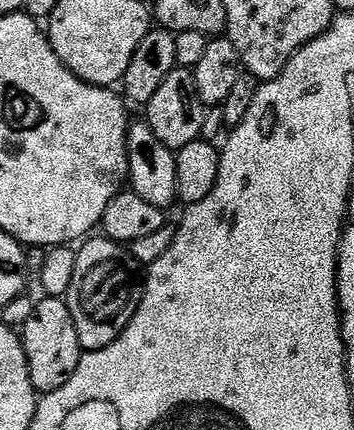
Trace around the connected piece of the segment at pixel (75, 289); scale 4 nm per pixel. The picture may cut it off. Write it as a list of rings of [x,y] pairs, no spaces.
[[[89,237],[76,250],[74,277],[66,295],[74,328],[78,328],[81,351],[101,350],[114,344],[126,324],[130,324],[134,312],[138,312],[141,293],[142,270],[131,253],[110,238]]]

